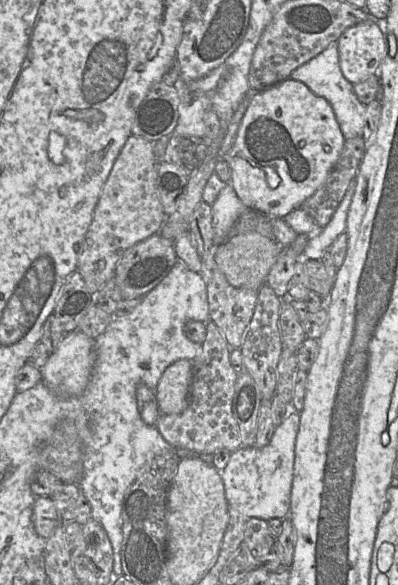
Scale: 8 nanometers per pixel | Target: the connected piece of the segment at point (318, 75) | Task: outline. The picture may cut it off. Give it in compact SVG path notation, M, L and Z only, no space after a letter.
M333 43L317 56L295 69L289 79L305 84L318 97L324 98L332 107L344 138L363 137L366 117L366 106L357 98L353 85L343 76L340 65L337 43Z

